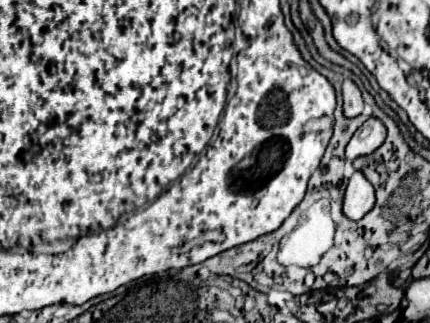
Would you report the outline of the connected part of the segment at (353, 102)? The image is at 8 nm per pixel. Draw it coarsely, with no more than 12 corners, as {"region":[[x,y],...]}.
{"region":[[344,79],[344,115],[356,117],[364,99],[352,79]]}

